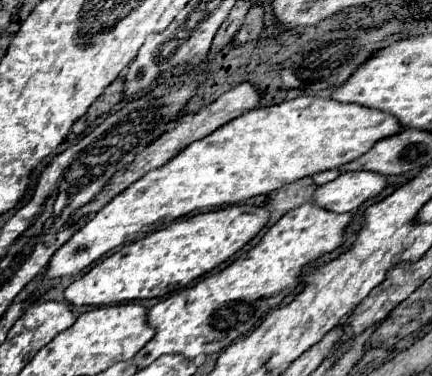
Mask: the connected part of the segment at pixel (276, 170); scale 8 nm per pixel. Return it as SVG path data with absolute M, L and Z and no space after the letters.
M297 97L279 105L251 109L249 113L243 113L241 117L233 119L231 123L223 125L221 129L213 131L209 137L191 143L175 155L169 163L163 167L151 171L145 175L145 179L139 179L133 183L127 191L117 195L111 203L107 203L87 225L83 225L49 261L49 267L43 277L55 279L63 275L71 275L75 271L83 271L97 259L111 253L115 247L135 241L137 237L151 233L155 229L167 227L173 221L199 211L199 209L211 209L221 205L233 205L239 201L245 201L255 195L267 195L275 189L281 189L283 185L289 185L293 181L299 181L303 177L311 177L315 173L337 169L369 151L373 143L387 139L391 135L401 133L401 123L393 119L393 115L385 115L377 109L367 109L363 105L349 105L339 103L329 97Z

